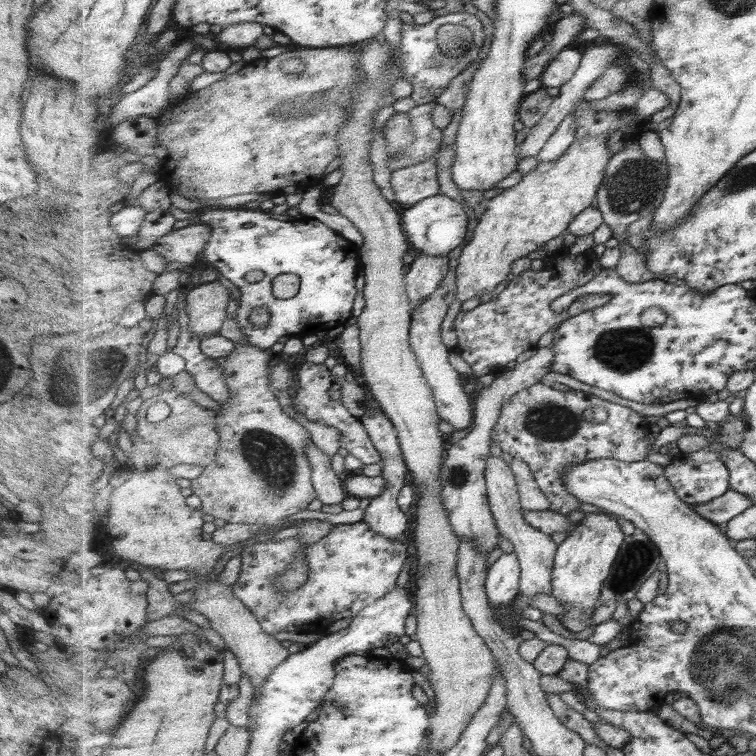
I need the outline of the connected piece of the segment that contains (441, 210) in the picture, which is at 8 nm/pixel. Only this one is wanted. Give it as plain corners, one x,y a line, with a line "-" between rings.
439,193
405,210
402,214
402,223
417,253
445,256
459,248
467,238
467,224
469,224
469,216
463,207
458,200

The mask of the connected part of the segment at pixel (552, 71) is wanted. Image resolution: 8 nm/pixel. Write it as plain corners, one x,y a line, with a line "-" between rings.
566,48
553,59
539,81
545,88
563,88
581,68
582,53
575,48

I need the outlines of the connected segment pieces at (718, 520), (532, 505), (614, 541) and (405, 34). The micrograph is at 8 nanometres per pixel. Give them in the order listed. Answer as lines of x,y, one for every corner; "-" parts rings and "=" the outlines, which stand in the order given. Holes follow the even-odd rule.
730,489
718,499
693,509
707,520
712,520
715,524
724,527
732,518
743,514
753,505
755,505
754,502
746,494
=
514,458
510,462
518,480
518,489
524,510
546,511
550,509
550,500
536,485
535,475
526,462
=
601,510
589,511
587,517
577,523
576,527
569,532
565,540
559,545
555,558
554,591
552,595
567,607
567,612
562,614
562,625
573,633
592,628
591,618
593,618
595,609
600,605
603,585
606,584
607,578
611,575
615,562
622,552
626,536
623,534
619,522
617,522
617,517
617,515
610,515
609,517
607,512
=
448,13
445,16
434,17
430,23
424,25
415,23
406,25
403,23
400,62
403,69
406,70
404,80
408,81
414,88
410,98
417,105
431,104
437,101
439,94
445,91
459,74
469,69
473,62
477,62
485,40
487,40
487,34
485,34
483,22
478,16
470,13
-
444,24
465,25
475,33
474,45
465,56
449,58
441,54
441,50
437,46
437,36
438,29

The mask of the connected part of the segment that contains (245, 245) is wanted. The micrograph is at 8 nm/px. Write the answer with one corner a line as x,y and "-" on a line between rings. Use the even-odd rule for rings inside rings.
267,216
267,226
257,224
251,228
243,226
243,228
235,228
235,230
212,228
211,240
207,243
201,257
204,262
210,263
224,278
241,290
235,321
250,342
262,349
269,350
283,336
309,336
319,330
330,330
353,321
353,304
357,298
355,280
357,280
359,272
363,270
360,247
353,244
351,240
343,238
319,220
302,218
293,222
285,222
285,220
275,220
273,216
-
253,270
261,270
264,278
257,282
247,282
245,276
-
280,274
298,274
301,277
300,291
295,298
285,300
274,295
273,279
-
261,307
268,308
270,314
269,322
262,327
250,319
253,310

